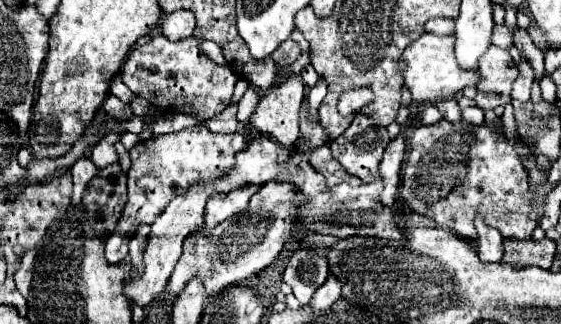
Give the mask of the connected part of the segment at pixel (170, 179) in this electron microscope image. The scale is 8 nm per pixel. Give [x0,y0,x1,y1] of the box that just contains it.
[105,126,243,264]

